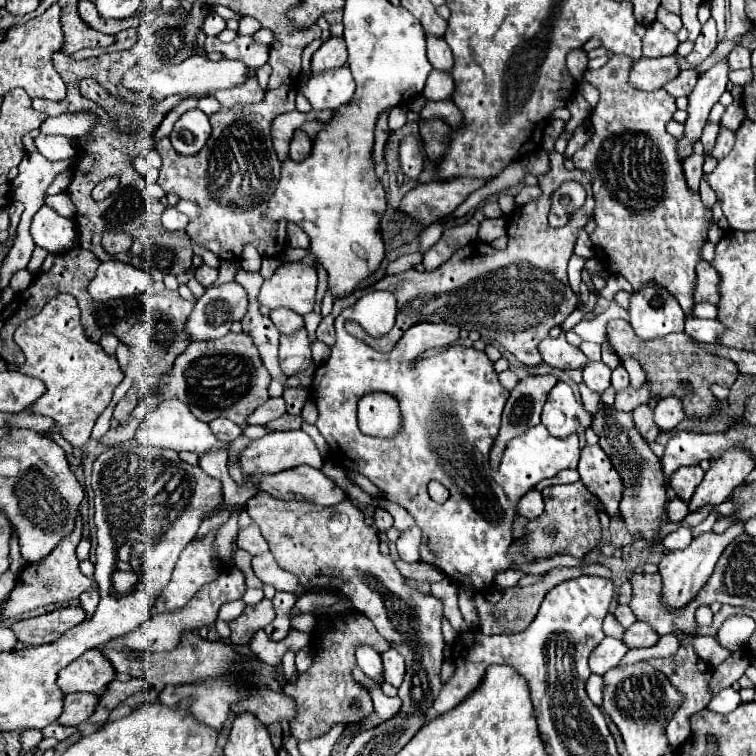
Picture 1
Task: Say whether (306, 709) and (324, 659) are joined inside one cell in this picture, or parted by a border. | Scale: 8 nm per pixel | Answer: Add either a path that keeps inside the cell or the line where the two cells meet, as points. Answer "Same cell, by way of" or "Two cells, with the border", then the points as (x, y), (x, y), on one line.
Same cell, by way of (320, 684)

